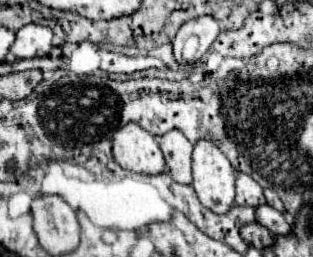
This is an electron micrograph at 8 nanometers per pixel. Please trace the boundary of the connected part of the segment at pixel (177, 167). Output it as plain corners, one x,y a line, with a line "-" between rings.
173,129
159,137
159,145
161,145
161,151
165,155
165,161
167,161
167,167
169,167
169,173
173,175
173,179
177,183
189,185
193,179
191,177
193,145
189,143
189,139
181,131

